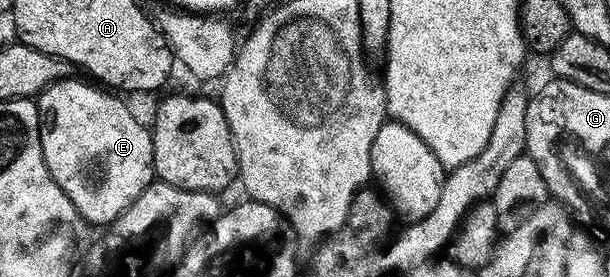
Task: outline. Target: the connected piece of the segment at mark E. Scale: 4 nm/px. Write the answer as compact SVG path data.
M65 79L55 81L53 85L49 85L43 93L38 97L38 108L42 114L42 128L40 131L40 142L42 143L42 151L44 152L44 162L50 171L50 175L58 183L58 187L62 187L62 191L66 191L66 195L70 199L70 203L74 203L74 207L79 211L80 216L93 227L99 225L111 226L116 218L124 213L134 203L134 199L138 199L138 195L142 195L142 191L154 180L154 170L152 168L152 135L147 128L140 126L140 121L119 101L111 92L105 91L103 88L97 87L95 84L89 83L87 80L76 81L77 79Z

